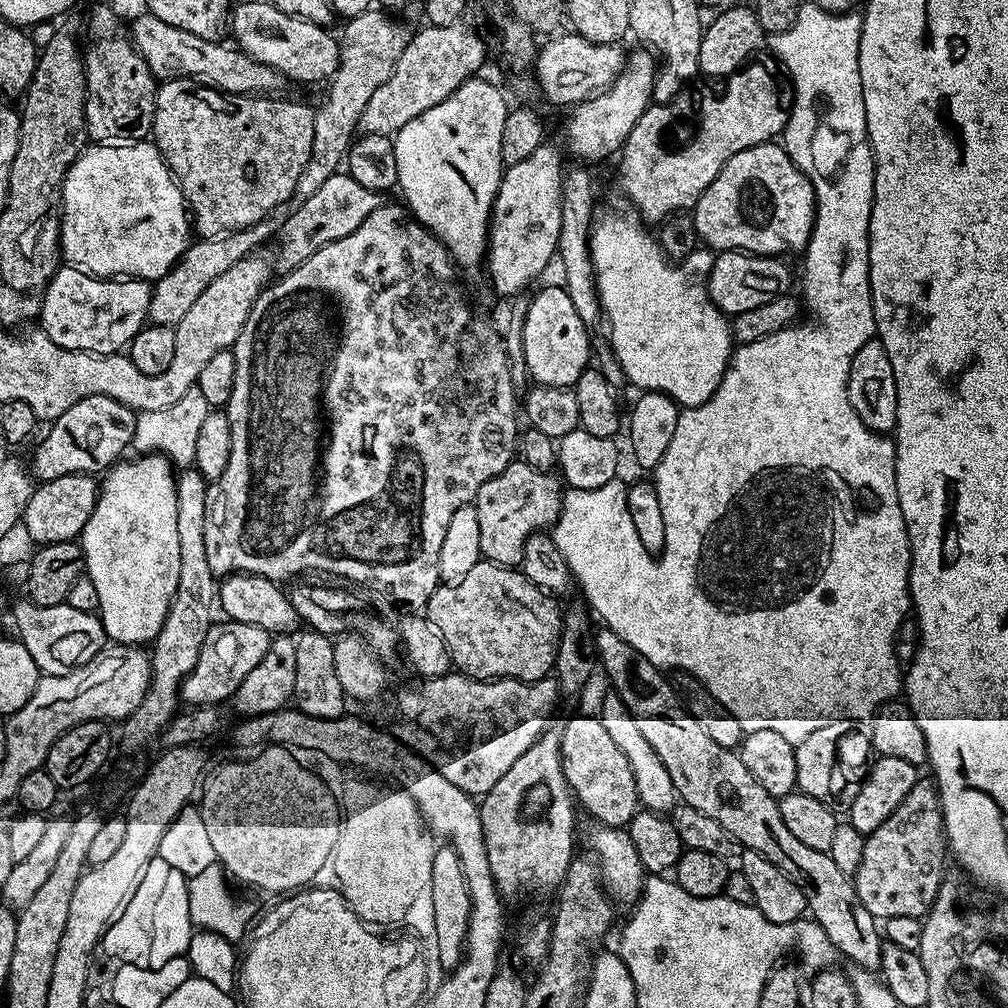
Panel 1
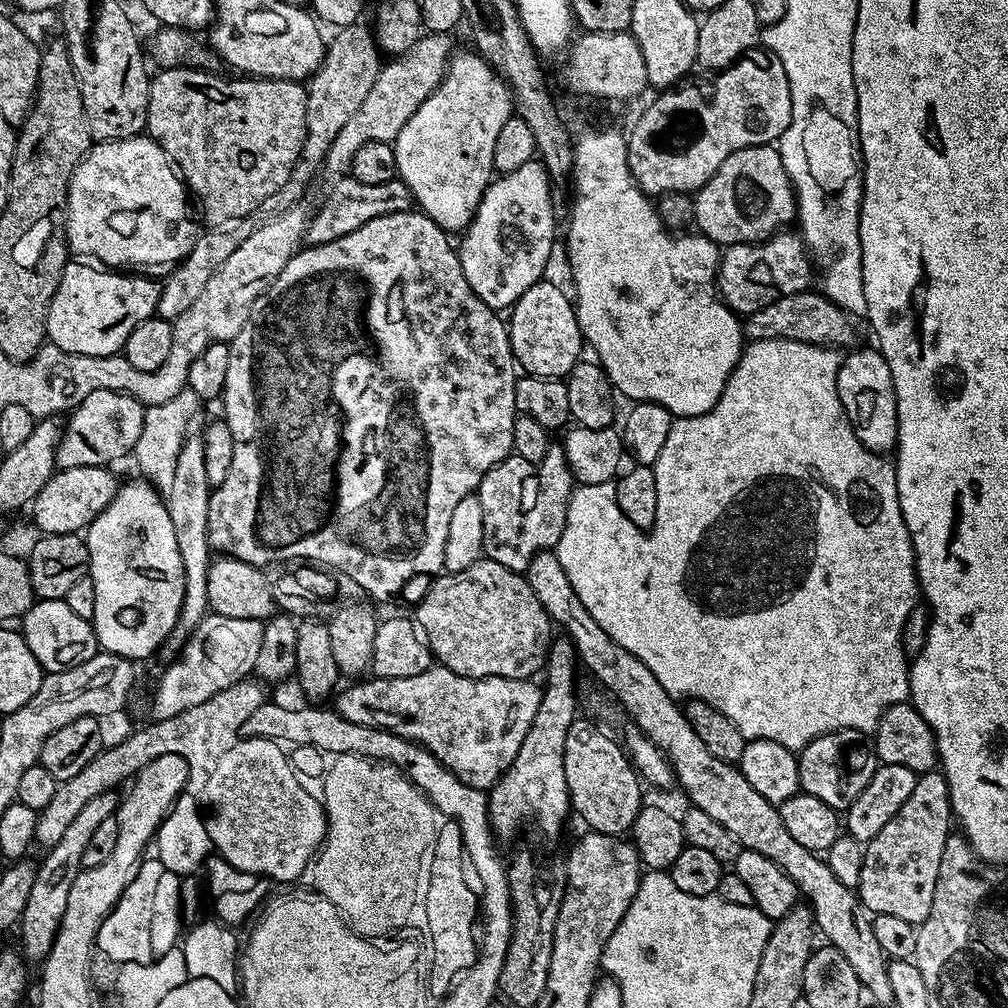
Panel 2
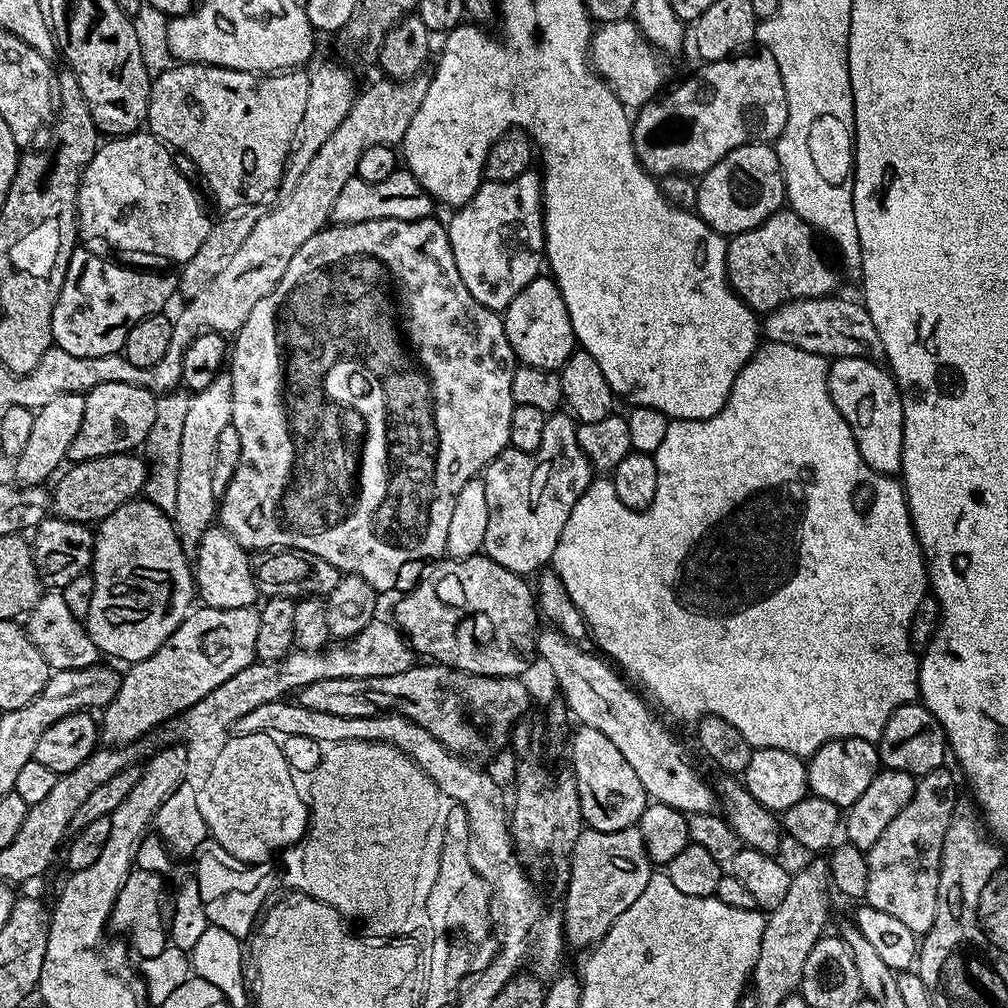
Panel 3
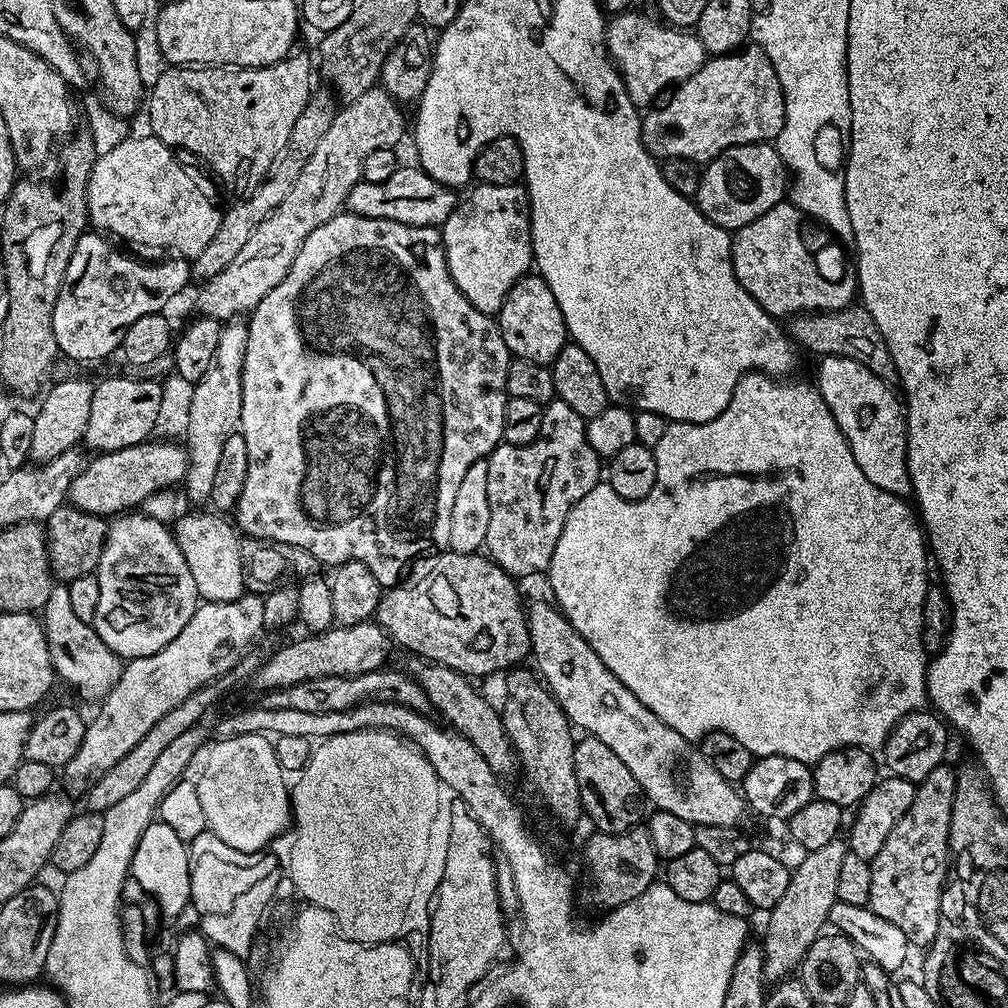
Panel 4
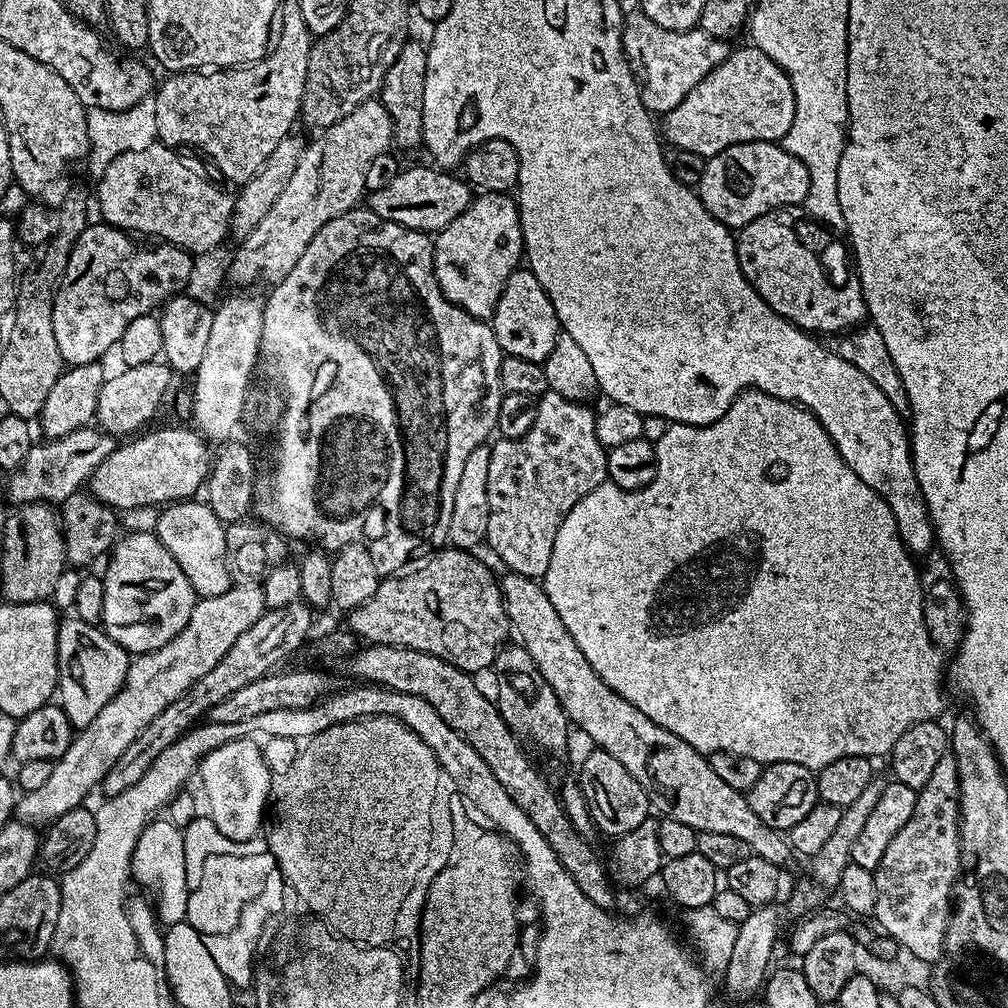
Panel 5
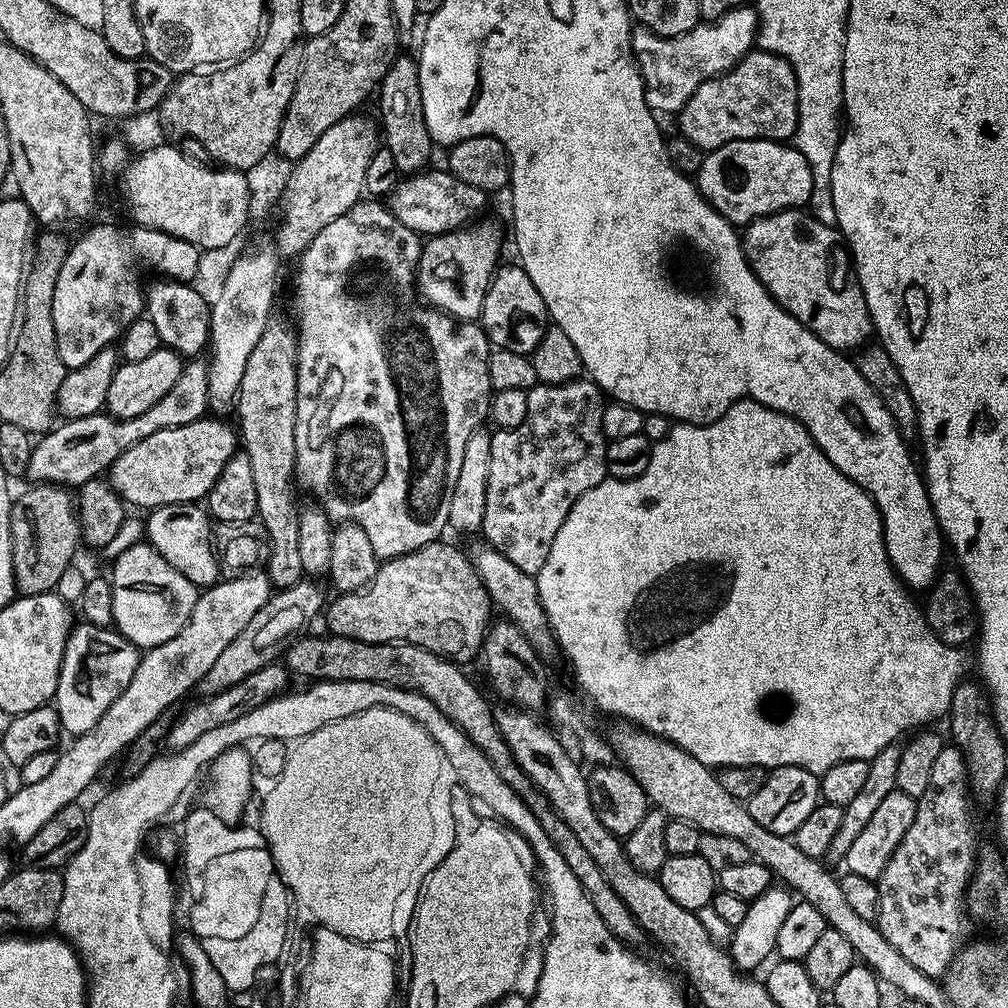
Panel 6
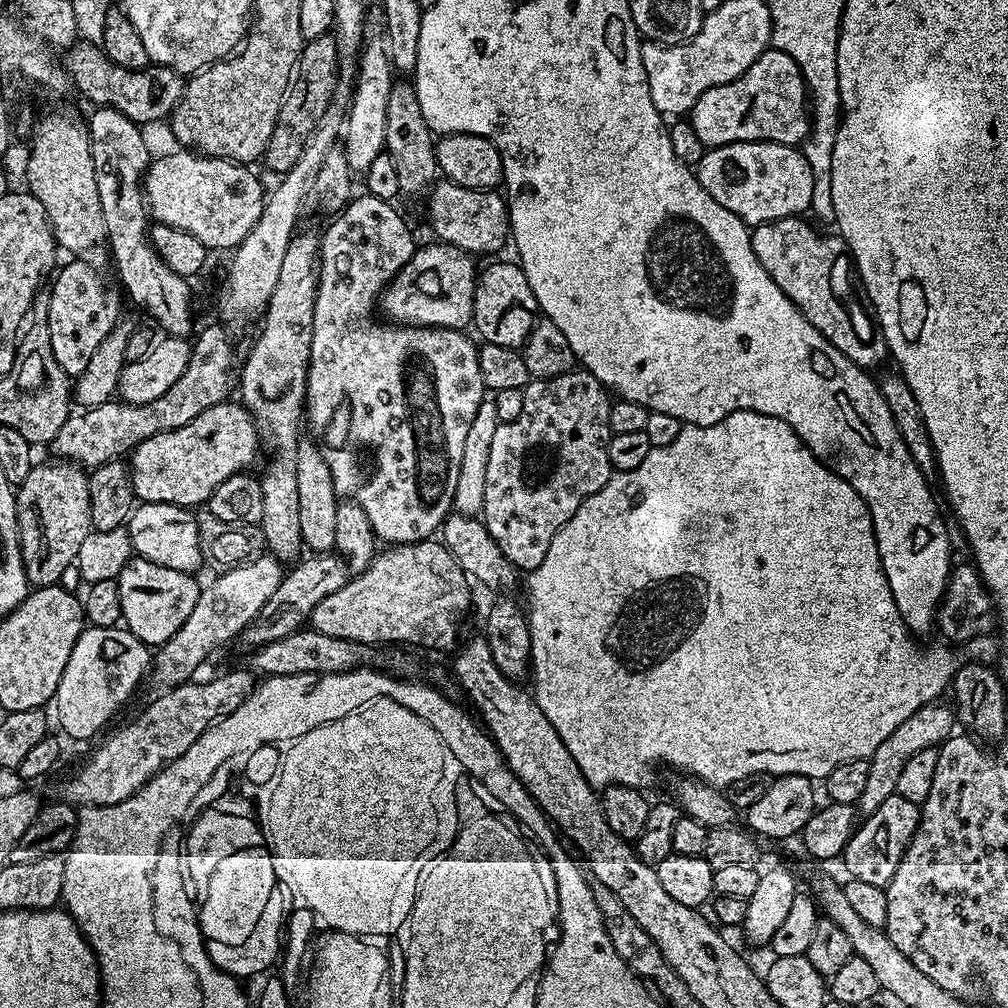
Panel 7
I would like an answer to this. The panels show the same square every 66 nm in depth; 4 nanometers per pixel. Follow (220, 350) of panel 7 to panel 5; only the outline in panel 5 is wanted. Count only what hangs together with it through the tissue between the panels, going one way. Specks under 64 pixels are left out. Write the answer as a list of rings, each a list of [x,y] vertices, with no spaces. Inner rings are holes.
[[[99,426],[79,428],[57,440],[48,438],[43,442],[45,444],[33,443],[30,454],[26,454],[26,462],[7,477],[8,496],[13,505],[59,505],[70,498],[70,494],[81,491],[91,481],[94,470],[98,470],[98,466],[102,466],[118,447],[117,437]]]

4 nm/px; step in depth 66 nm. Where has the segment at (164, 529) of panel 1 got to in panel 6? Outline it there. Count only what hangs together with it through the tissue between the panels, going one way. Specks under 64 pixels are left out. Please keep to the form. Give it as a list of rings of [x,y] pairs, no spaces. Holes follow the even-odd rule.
[[[147,542],[130,546],[112,561],[110,579],[114,590],[115,631],[125,636],[130,643],[141,650],[154,646],[162,646],[162,642],[170,642],[182,626],[190,618],[196,605],[198,589],[190,583],[158,550]]]

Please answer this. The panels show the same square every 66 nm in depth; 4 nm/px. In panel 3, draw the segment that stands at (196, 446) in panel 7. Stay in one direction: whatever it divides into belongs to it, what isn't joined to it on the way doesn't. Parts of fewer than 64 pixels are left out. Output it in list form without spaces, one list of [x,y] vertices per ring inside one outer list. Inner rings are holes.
[[[119,452],[113,456],[82,460],[73,463],[71,467],[64,477],[61,475],[55,481],[56,489],[51,489],[50,492],[50,504],[59,519],[91,525],[105,520],[107,516],[114,514],[114,510],[143,493],[146,467],[136,454]]]

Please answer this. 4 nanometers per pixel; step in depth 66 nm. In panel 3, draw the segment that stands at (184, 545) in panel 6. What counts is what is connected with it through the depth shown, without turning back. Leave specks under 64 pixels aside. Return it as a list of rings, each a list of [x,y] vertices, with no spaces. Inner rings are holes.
[[[219,526],[209,528],[194,554],[194,588],[203,607],[218,610],[251,608],[257,602],[258,589],[253,565],[248,565],[249,553],[229,532]]]

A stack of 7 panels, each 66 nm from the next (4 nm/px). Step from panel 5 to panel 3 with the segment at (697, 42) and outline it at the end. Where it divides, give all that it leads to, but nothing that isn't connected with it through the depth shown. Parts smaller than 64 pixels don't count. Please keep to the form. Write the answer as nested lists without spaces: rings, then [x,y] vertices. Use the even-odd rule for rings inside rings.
[[[619,20],[597,27],[592,34],[590,63],[614,90],[614,94],[629,110],[639,110],[661,95],[664,84],[664,64],[659,60],[657,49],[642,34],[635,20]]]

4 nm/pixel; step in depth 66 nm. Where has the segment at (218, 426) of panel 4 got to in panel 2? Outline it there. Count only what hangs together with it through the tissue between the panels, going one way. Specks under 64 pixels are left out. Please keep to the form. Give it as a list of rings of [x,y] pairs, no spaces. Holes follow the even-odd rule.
[[[189,434],[185,438],[181,452],[177,456],[174,469],[174,483],[166,493],[166,503],[170,514],[170,523],[174,526],[174,538],[178,542],[178,554],[182,554],[182,570],[186,578],[186,590],[182,598],[182,610],[178,614],[176,629],[166,641],[166,648],[172,654],[179,653],[185,640],[193,630],[209,615],[207,582],[208,571],[214,559],[214,553],[208,544],[208,519],[210,518],[210,498],[213,494],[210,478],[206,474],[206,450],[204,438],[200,434]]]

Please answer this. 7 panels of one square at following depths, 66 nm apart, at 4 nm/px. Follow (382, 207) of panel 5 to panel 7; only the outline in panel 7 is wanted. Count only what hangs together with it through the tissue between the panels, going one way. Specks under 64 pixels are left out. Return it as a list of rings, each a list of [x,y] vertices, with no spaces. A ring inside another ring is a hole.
[[[441,179],[427,193],[428,224],[437,241],[452,244],[469,254],[496,252],[510,240],[508,205],[505,197],[496,190],[463,188]],[[500,195],[500,196],[499,196]]]

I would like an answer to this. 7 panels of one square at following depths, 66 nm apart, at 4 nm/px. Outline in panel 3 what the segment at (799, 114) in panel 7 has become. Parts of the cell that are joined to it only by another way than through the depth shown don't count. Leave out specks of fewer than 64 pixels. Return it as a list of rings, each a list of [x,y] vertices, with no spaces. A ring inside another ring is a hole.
[[[756,46],[751,50],[745,50],[735,56],[727,56],[724,60],[709,60],[700,67],[704,68],[698,69],[689,80],[682,81],[673,92],[665,91],[635,113],[632,121],[632,141],[634,142],[634,150],[636,151],[636,157],[640,165],[653,177],[659,178],[668,176],[672,172],[678,172],[686,176],[699,178],[703,176],[705,172],[710,171],[722,158],[726,158],[726,154],[730,154],[730,150],[734,150],[744,143],[763,144],[765,142],[775,141],[776,137],[782,134],[782,130],[786,126],[786,118],[788,117],[786,86],[782,82],[782,74],[778,70],[778,62],[774,58],[774,54],[770,54],[768,48]]]

